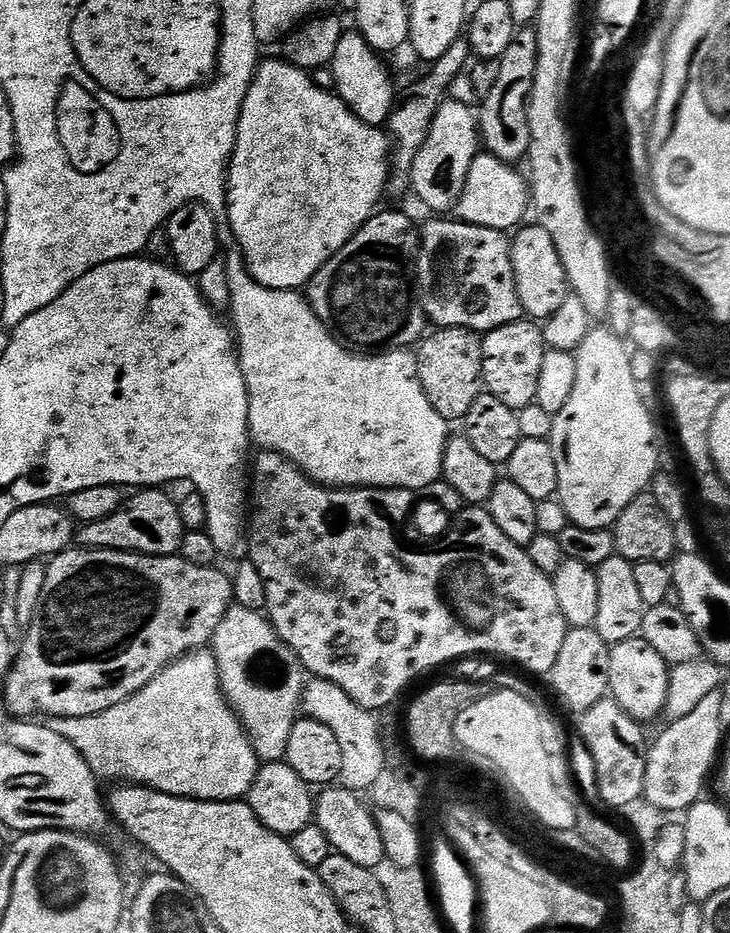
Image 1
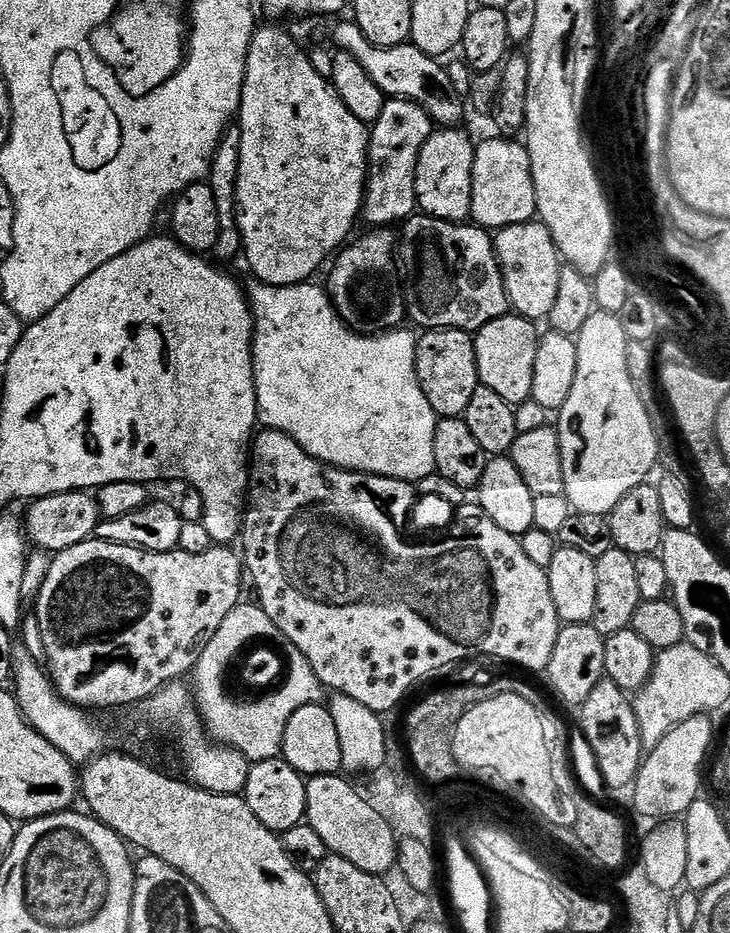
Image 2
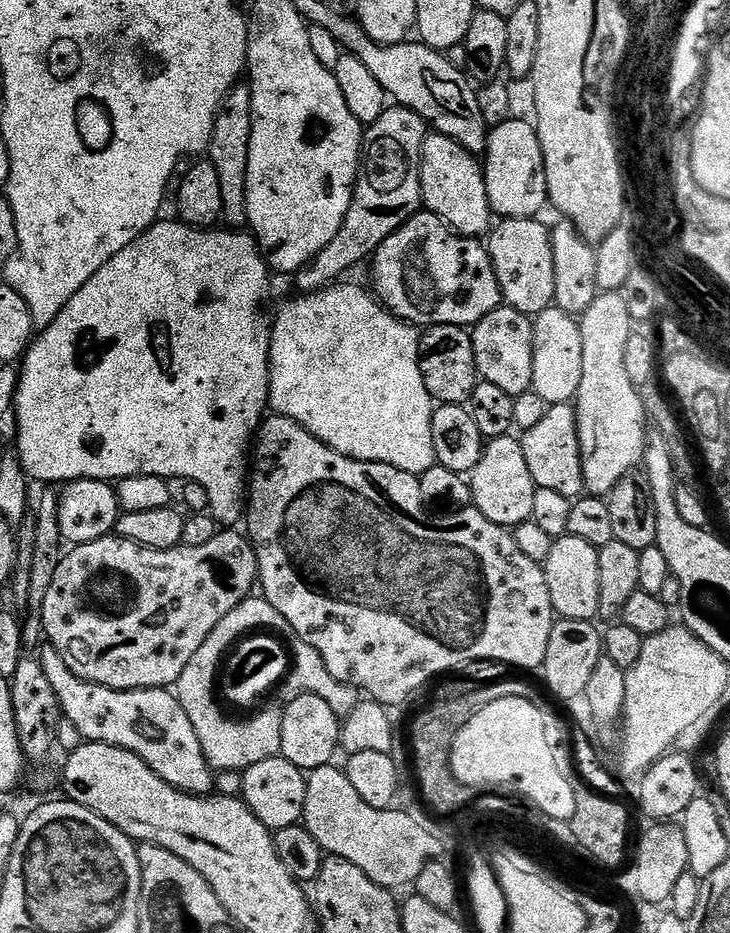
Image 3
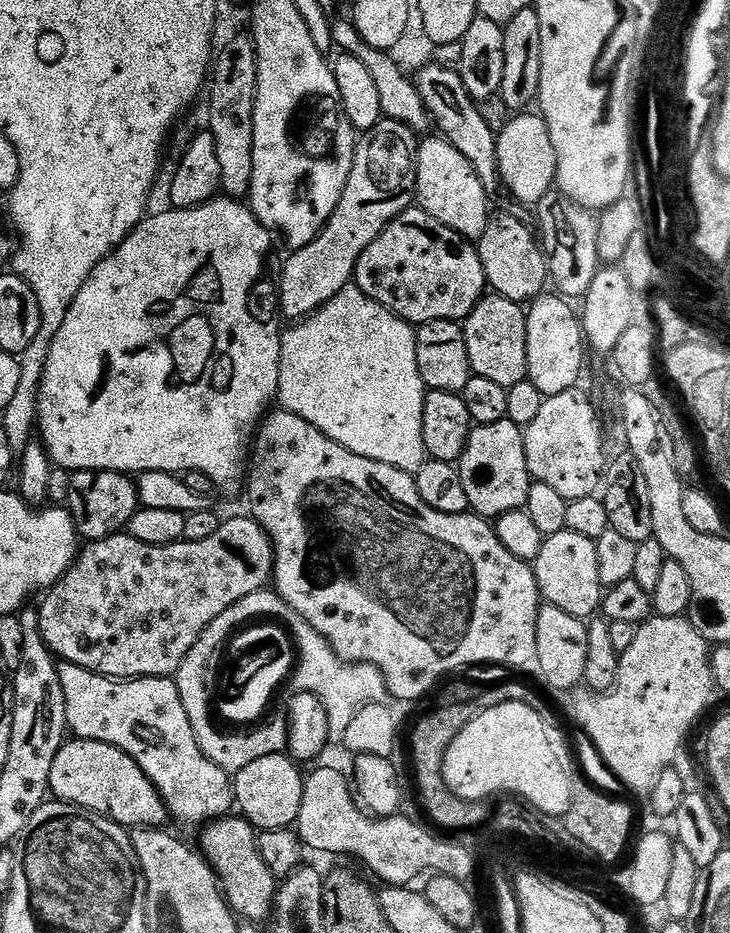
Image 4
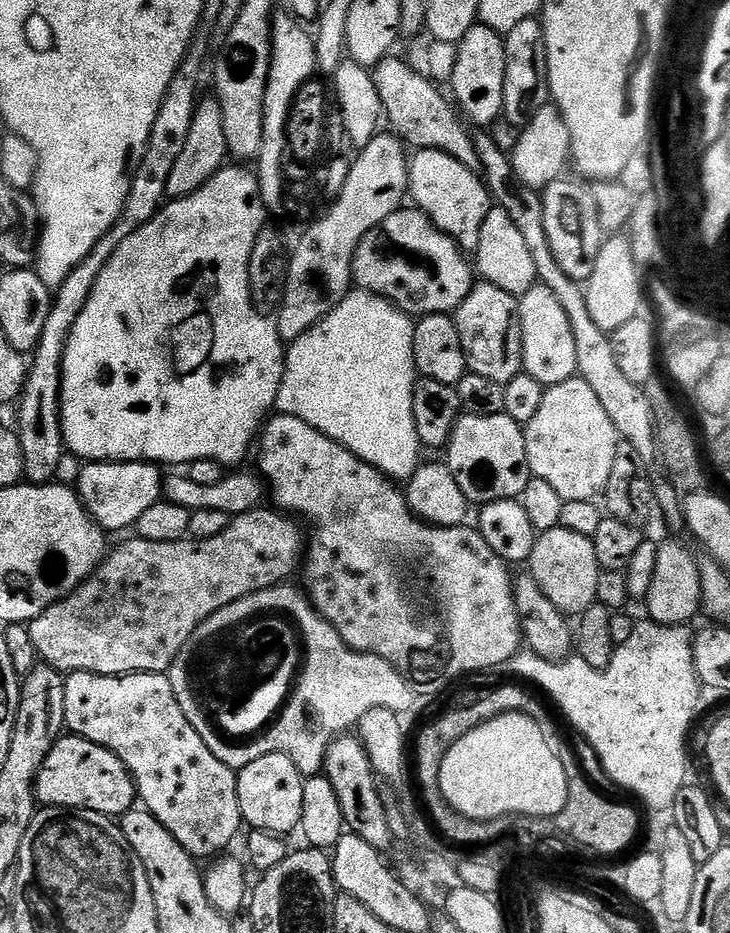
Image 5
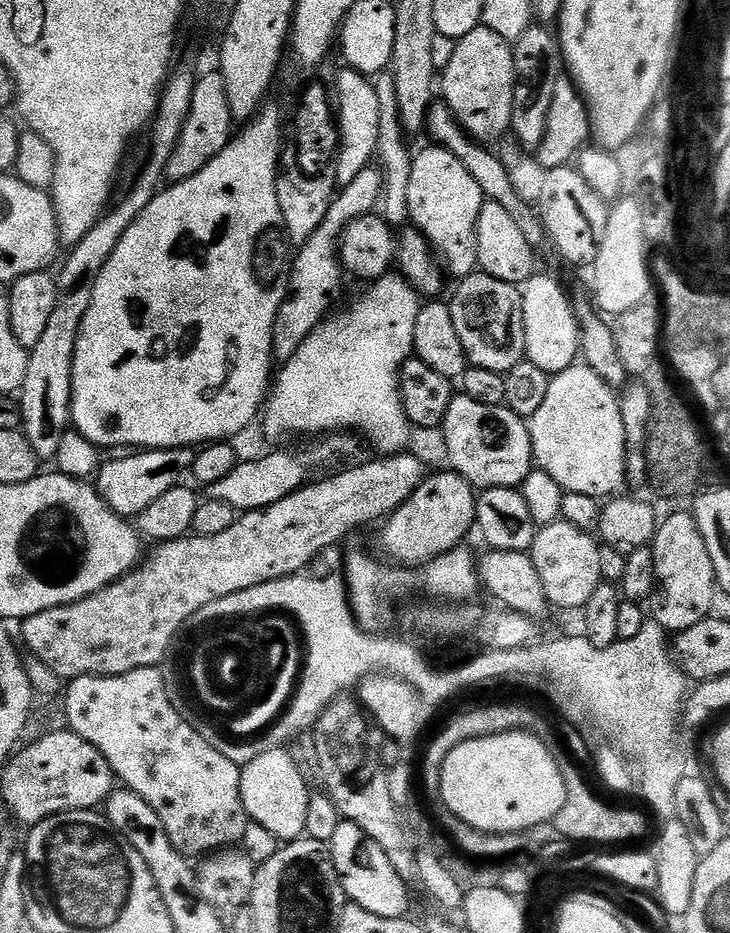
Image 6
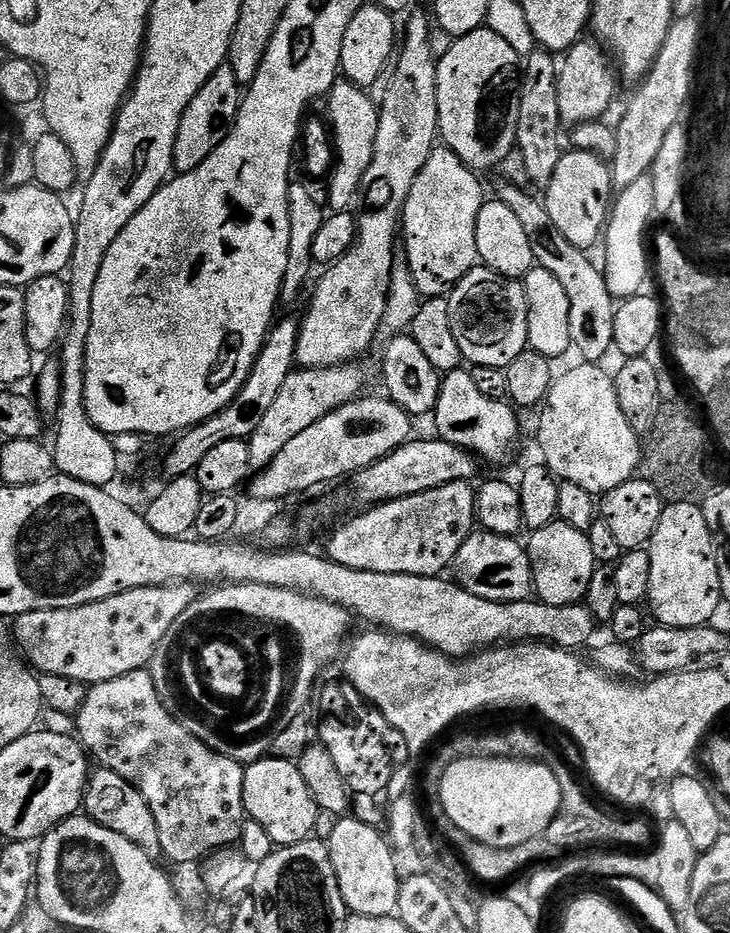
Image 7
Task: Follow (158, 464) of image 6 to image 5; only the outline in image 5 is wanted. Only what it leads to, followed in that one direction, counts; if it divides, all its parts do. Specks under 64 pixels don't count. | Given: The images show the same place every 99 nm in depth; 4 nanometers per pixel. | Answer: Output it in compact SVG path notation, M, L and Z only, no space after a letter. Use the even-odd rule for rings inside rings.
M98 460L88 462L80 469L74 485L80 500L105 533L120 532L123 528L135 529L138 518L162 499L165 477L160 476L157 465L143 460Z

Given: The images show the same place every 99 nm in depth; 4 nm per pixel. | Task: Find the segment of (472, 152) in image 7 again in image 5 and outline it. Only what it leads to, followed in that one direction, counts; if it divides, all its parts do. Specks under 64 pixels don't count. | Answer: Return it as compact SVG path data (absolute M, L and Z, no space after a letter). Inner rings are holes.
M477 22L459 42L457 66L454 67L450 83L450 89L453 92L451 95L454 97L459 111L473 125L476 123L491 126L495 120L501 119L504 111L502 106L502 86L504 83L506 83L504 36Z

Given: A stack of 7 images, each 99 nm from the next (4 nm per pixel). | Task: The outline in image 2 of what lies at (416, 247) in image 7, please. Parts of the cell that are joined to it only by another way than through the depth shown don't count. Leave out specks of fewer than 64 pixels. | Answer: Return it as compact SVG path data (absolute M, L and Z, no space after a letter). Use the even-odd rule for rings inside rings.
M444 126L433 131L432 136L422 146L416 171L416 203L419 211L434 219L448 220L450 223L463 224L472 215L472 171L476 144L456 126Z

